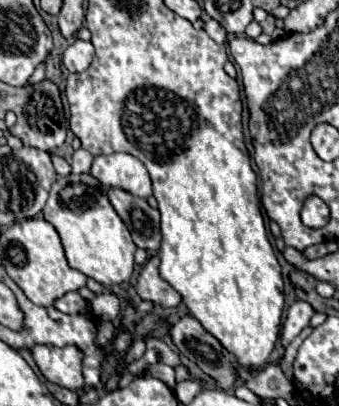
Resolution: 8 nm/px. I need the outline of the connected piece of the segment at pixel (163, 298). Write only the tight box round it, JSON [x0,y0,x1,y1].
[137,255,181,307]

